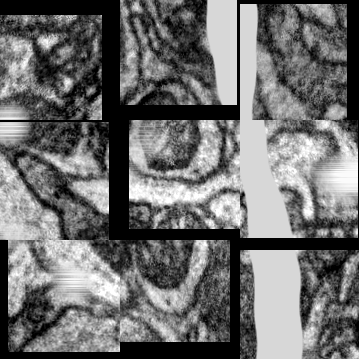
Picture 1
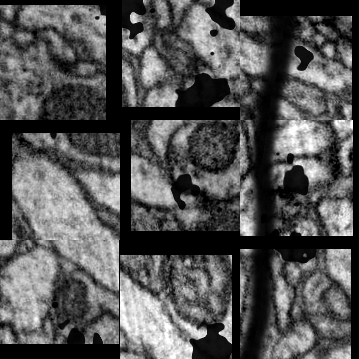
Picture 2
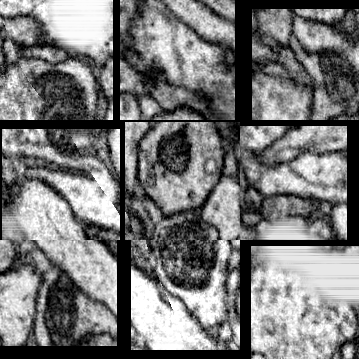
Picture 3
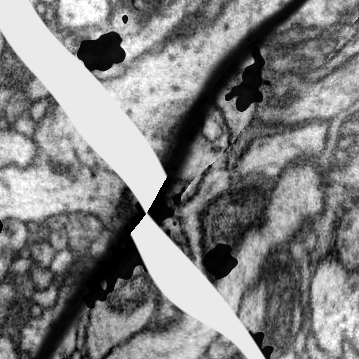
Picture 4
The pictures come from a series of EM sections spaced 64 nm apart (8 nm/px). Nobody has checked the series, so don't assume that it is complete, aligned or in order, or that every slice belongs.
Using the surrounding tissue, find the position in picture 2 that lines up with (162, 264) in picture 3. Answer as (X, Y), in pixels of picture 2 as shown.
(172, 300)

